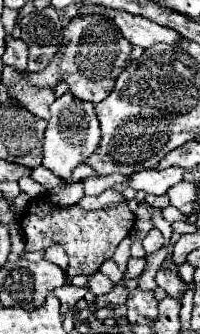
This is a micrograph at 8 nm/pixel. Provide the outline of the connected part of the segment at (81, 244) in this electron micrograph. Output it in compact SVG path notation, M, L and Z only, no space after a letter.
M33 199L23 215L23 237L27 251L43 251L49 245L59 243L69 255L67 277L75 275L93 275L99 271L101 263L115 253L115 247L121 239L125 239L133 227L135 215L131 213L127 201L123 199L115 207L87 211L79 205L75 207L59 207L47 199Z

